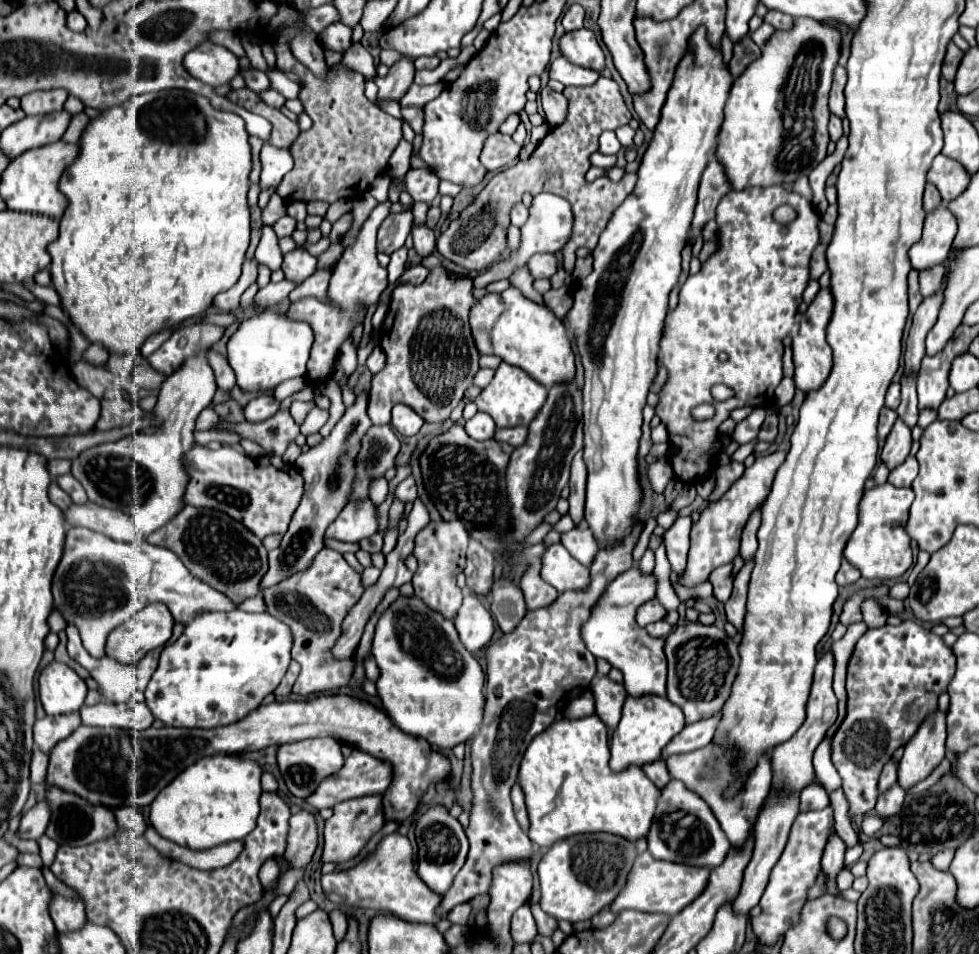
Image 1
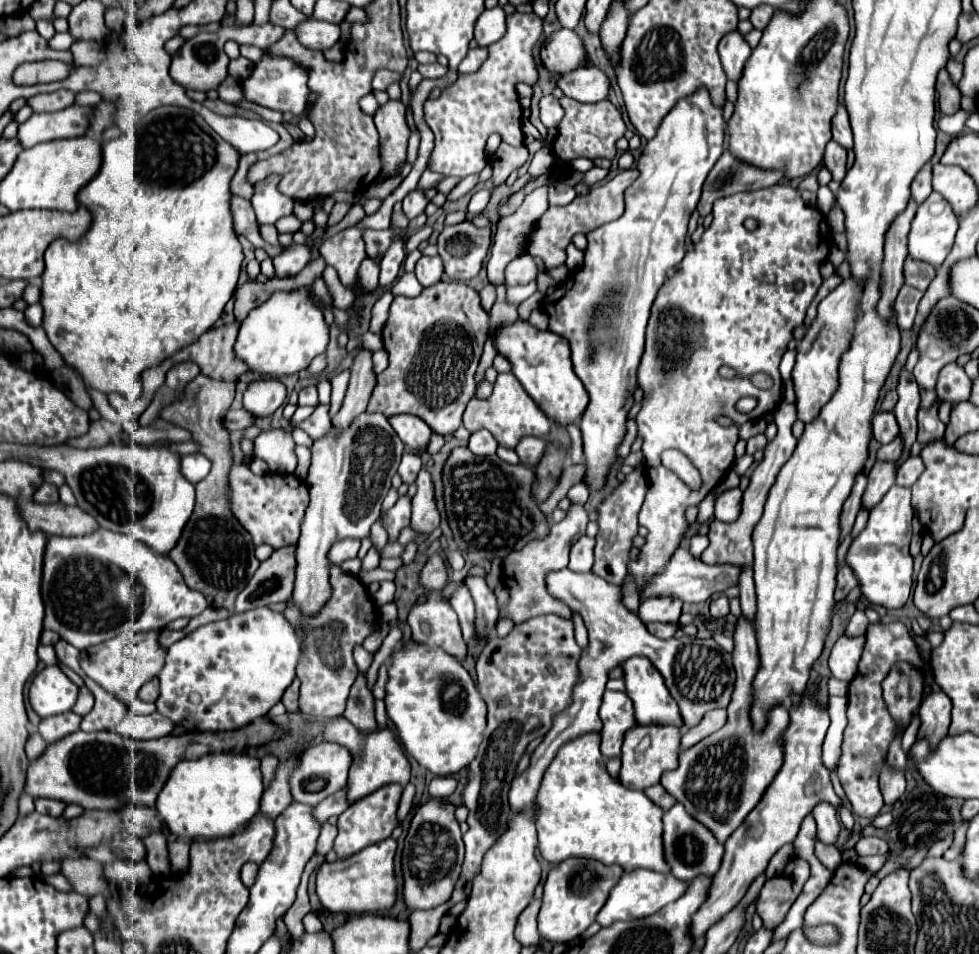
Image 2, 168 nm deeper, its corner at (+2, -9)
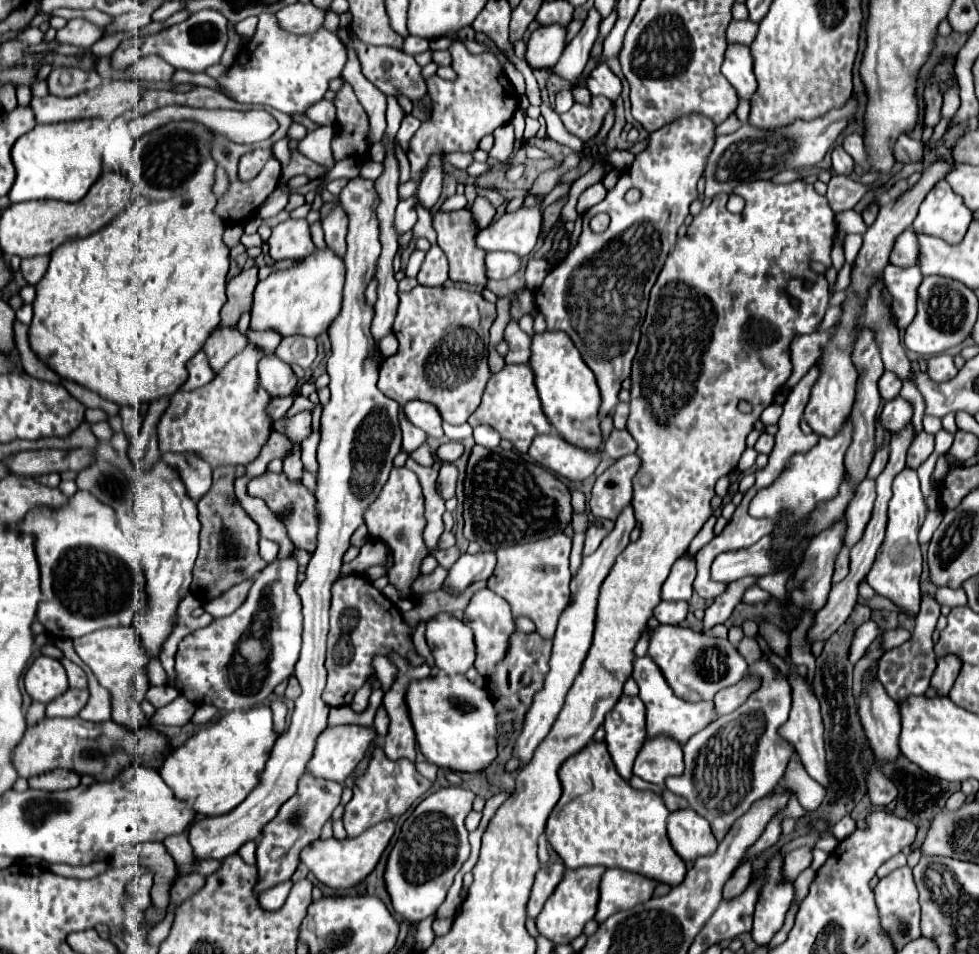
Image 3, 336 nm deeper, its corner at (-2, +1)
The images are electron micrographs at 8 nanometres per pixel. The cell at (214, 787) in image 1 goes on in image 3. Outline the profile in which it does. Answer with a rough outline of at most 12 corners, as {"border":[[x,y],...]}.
{"border":[[271,709],[225,713],[173,749],[161,777],[201,815],[257,787]]}

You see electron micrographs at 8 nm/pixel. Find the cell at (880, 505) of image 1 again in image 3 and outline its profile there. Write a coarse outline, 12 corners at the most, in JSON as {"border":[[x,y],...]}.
{"border":[[915,469],[893,479],[887,535],[869,585],[909,619],[921,603]]}

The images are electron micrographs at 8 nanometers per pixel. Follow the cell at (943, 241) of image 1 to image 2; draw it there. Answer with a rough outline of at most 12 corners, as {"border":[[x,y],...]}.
{"border":[[933,191],[911,223],[909,257],[939,267],[957,215]]}

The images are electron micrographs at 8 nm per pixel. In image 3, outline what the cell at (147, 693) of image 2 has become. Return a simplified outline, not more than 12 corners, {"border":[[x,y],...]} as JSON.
{"border":[[169,685],[151,687],[147,699],[155,709],[165,707],[177,695]]}

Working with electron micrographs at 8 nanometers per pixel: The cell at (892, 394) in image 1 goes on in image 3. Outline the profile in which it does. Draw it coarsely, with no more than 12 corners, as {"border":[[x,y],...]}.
{"border":[[891,371],[879,379],[879,395],[891,401],[901,391],[901,379]]}

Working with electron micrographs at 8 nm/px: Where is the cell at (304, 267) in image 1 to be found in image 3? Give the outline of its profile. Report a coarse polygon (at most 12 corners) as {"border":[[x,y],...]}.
{"border":[[307,219],[273,227],[269,255],[299,259],[315,249]]}

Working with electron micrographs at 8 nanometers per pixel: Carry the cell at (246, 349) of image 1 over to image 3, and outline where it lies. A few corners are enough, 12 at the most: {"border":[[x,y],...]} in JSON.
{"border":[[329,247],[255,287],[251,327],[319,337],[341,311]]}

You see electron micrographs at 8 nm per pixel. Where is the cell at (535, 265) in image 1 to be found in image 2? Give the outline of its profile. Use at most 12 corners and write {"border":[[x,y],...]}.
{"border":[[529,253],[511,261],[507,285],[527,285],[539,275]]}

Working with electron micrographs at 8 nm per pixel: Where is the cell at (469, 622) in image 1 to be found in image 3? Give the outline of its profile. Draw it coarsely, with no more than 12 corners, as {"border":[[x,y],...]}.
{"border":[[465,553],[445,585],[465,591],[475,579],[489,579],[495,553]]}

